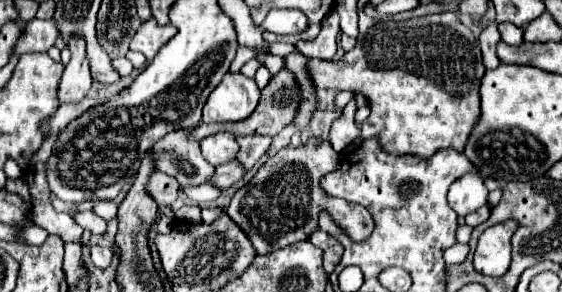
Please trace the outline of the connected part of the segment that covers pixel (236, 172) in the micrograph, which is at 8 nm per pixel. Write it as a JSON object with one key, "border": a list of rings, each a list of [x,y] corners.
{"border":[[[232,160],[232,162],[226,162],[226,164],[220,164],[214,172],[214,178],[210,178],[208,184],[216,186],[218,190],[226,190],[230,188],[234,182],[238,182],[242,176],[246,174],[246,170],[242,168],[242,164],[238,164],[238,160]]]}

